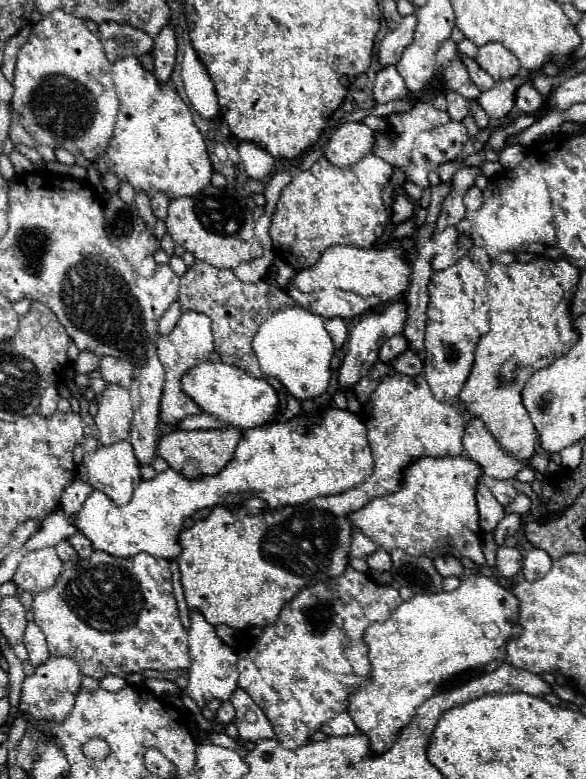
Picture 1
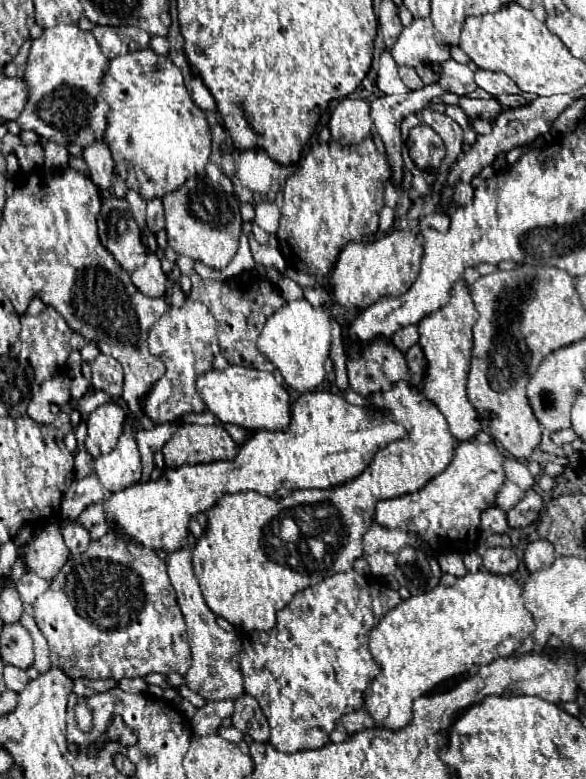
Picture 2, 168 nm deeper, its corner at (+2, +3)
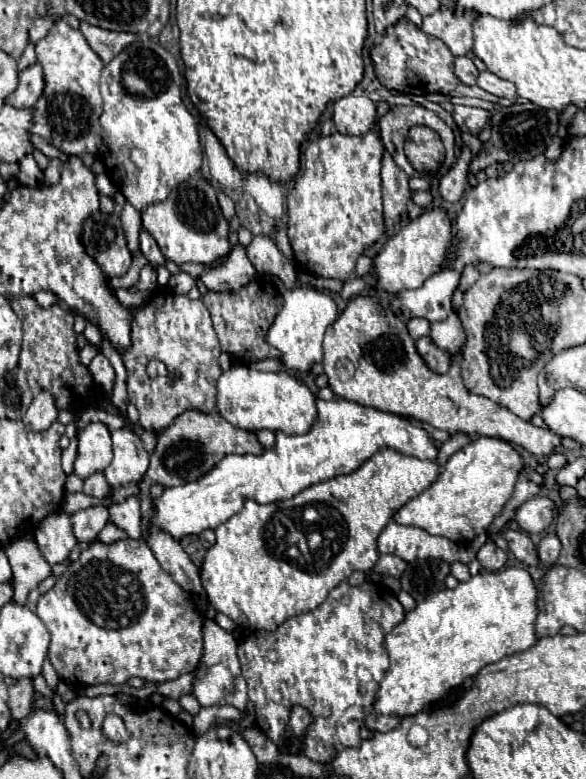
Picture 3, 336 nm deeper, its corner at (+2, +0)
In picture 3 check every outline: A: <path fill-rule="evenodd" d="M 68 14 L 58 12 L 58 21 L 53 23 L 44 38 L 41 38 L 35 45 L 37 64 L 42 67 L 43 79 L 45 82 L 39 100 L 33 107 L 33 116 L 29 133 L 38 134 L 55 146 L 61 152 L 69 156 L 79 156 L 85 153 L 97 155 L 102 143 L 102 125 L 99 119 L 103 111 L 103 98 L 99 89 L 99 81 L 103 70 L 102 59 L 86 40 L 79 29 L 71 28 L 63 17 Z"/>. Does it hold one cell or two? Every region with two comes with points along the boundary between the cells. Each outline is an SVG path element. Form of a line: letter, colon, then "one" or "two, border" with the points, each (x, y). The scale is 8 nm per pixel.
A: one

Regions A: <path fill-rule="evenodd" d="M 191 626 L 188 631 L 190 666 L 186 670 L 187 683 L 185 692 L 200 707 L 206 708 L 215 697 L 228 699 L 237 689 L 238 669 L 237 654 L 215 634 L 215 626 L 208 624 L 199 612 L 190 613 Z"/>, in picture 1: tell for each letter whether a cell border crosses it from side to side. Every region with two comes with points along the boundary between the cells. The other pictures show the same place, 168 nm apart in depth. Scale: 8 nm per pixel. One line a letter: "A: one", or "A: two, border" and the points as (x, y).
A: one

